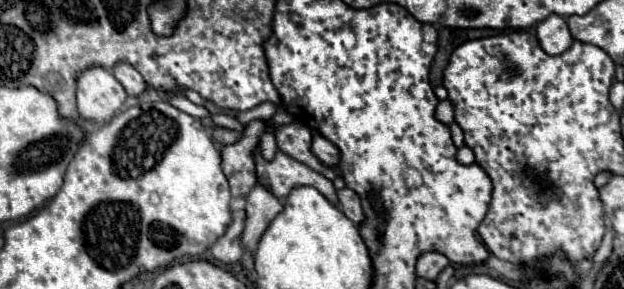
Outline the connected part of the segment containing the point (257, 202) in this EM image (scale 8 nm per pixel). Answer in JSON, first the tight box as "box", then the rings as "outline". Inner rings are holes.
{"box":[242,184,284,250],"outline":[[[256,184],[246,196],[246,226],[242,234],[242,244],[248,250],[256,250],[262,234],[276,214],[284,210],[282,202],[266,188],[264,184]]]}

